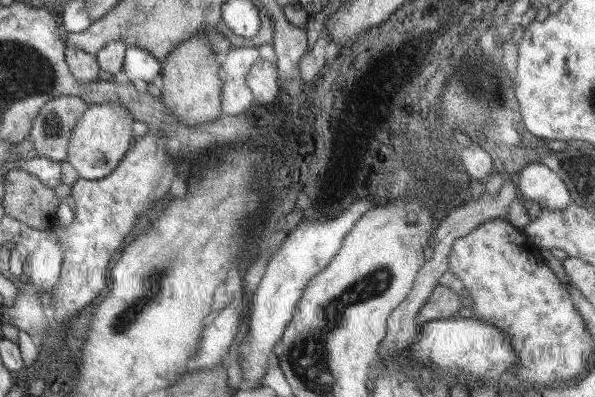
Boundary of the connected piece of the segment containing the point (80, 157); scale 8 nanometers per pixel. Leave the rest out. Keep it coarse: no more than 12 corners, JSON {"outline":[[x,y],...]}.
{"outline":[[92,104],[68,136],[66,160],[104,180],[126,158],[132,114]]}

